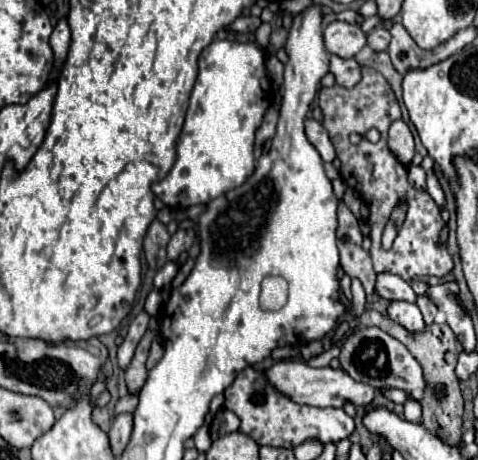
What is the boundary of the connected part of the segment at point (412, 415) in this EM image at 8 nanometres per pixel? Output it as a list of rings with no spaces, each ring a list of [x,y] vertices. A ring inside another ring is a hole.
[[[407,393],[407,401],[405,401],[405,419],[409,419],[409,421],[421,419],[421,405],[411,393]]]

